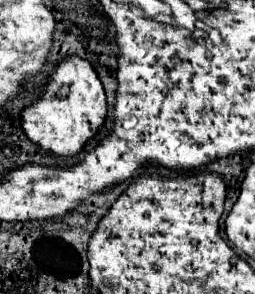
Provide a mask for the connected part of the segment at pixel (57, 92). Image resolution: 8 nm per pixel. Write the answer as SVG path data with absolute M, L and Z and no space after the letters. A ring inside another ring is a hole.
M68 58L60 62L43 93L36 104L22 112L22 128L26 136L54 156L76 156L106 122L106 94L98 74L92 70L90 62L84 62L82 58Z

